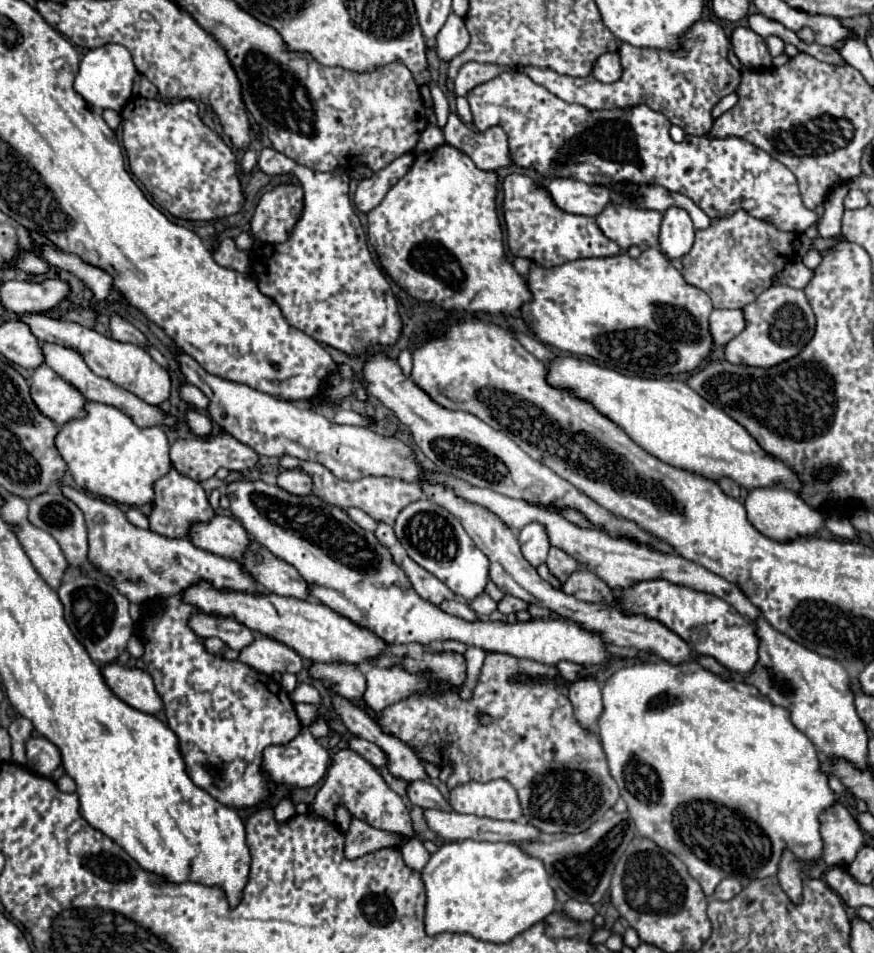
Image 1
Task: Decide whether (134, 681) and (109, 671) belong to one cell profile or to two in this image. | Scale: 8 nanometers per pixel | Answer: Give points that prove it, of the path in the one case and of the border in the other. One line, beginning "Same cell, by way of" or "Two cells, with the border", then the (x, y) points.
Same cell, by way of (122, 672)

